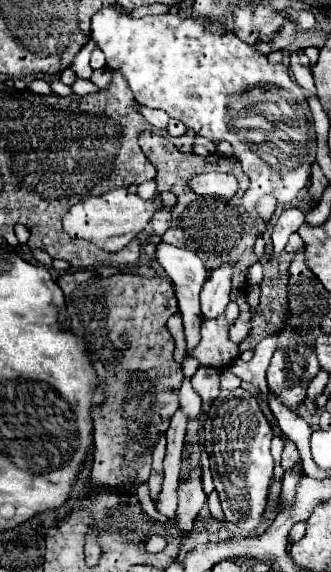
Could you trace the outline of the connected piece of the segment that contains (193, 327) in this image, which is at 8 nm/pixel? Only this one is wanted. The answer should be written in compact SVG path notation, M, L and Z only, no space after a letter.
M159 242L157 244L155 260L161 264L161 268L173 280L177 302L179 302L179 314L183 316L183 326L185 326L185 342L187 342L187 350L191 352L199 344L199 328L201 328L201 318L203 318L201 316L201 310L199 310L199 292L201 292L203 282L209 276L209 270L205 268L203 260L195 252L181 250L181 248L171 246L171 244L165 244L165 242Z

